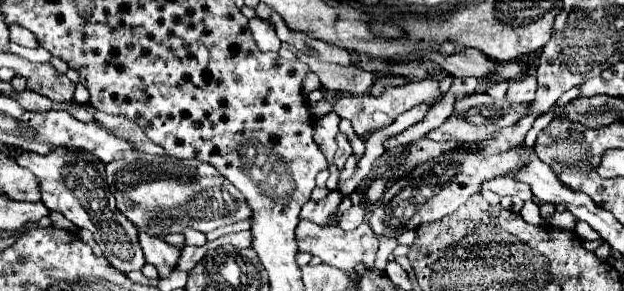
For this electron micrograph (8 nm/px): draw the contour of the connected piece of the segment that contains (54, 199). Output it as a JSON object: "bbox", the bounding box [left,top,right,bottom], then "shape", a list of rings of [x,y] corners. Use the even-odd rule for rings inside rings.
{"bbox":[16,148,146,274],"shape":[[[54,148],[48,156],[22,152],[16,156],[16,162],[42,180],[42,200],[48,210],[64,214],[78,228],[94,234],[94,240],[106,248],[104,258],[112,268],[124,274],[142,270],[146,258],[138,242],[138,228],[122,212],[118,212],[116,200],[108,192],[104,164],[92,152],[70,148]]]}

